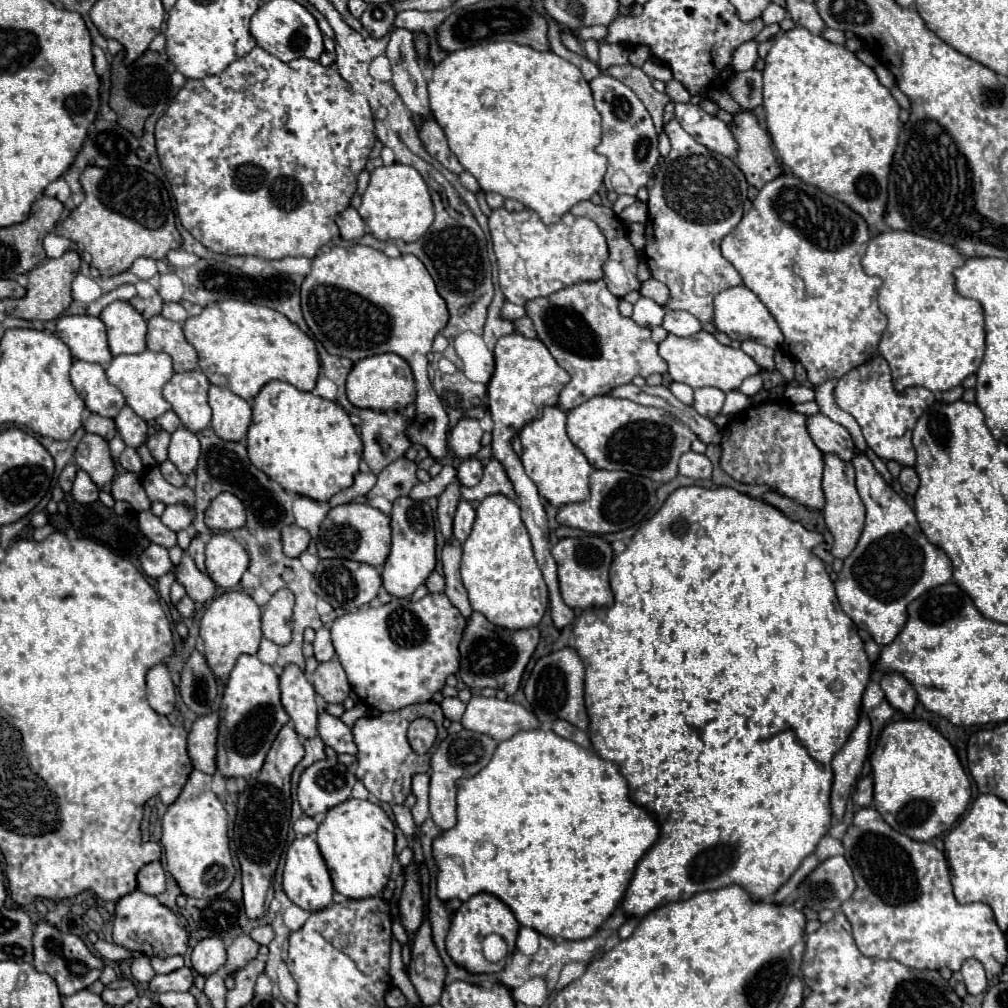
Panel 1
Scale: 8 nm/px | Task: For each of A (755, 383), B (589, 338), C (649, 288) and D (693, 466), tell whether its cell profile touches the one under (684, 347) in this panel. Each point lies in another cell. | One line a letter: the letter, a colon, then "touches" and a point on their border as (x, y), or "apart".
A: touches (746, 378)
B: touches (662, 358)
C: apart
D: apart

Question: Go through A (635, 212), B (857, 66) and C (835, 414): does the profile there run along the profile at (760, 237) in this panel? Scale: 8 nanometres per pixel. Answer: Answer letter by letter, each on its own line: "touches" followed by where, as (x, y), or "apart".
A: apart
B: touches (831, 196)
C: touches (827, 380)

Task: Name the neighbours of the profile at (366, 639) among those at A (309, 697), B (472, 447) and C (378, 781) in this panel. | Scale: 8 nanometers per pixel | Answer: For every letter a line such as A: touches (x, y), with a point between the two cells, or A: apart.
A: apart
B: apart
C: touches (407, 706)

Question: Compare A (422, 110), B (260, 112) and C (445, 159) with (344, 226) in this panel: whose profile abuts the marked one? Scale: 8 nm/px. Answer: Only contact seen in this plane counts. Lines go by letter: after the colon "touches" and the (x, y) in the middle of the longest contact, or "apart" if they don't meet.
A: apart
B: touches (337, 216)
C: apart

